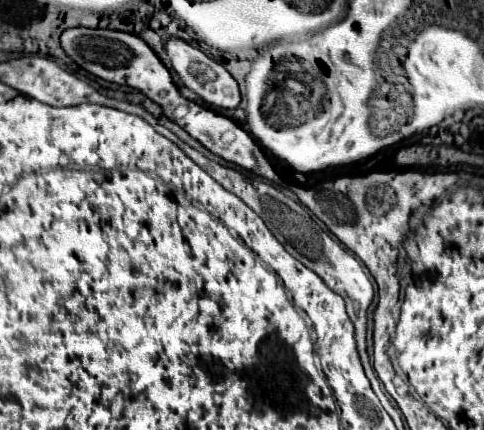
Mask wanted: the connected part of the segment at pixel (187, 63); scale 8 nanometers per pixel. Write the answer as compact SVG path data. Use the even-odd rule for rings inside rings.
M168 37L164 43L164 49L170 57L170 69L180 77L180 81L192 89L196 95L200 95L208 105L212 107L238 107L240 103L240 91L236 79L214 59L210 59L204 51L192 47L180 37Z

